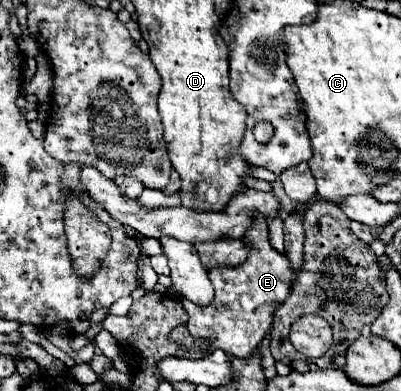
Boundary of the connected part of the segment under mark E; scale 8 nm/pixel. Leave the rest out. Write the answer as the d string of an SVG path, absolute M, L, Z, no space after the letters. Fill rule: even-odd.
M255 213L255 219L249 227L247 235L241 239L249 249L247 259L237 267L211 267L209 279L215 287L215 297L209 305L201 307L191 303L189 299L181 299L189 323L187 329L193 337L205 337L211 341L213 349L223 349L233 357L247 357L255 347L259 347L261 339L269 331L273 323L273 313L277 311L279 303L289 295L293 269L287 257L279 255L269 243L269 217Z

